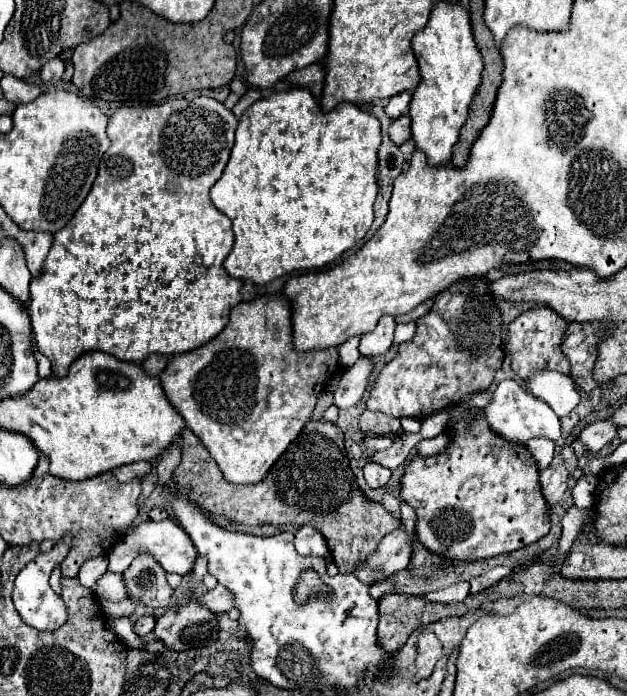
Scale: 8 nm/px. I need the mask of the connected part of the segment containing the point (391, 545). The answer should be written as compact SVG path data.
M401 503L401 527L389 533L377 547L377 551L369 557L367 567L359 569L355 577L361 581L369 581L369 585L375 579L377 571L383 571L385 577L391 577L393 573L407 569L413 555L413 539L415 539L415 527L417 527L417 513L411 505Z

